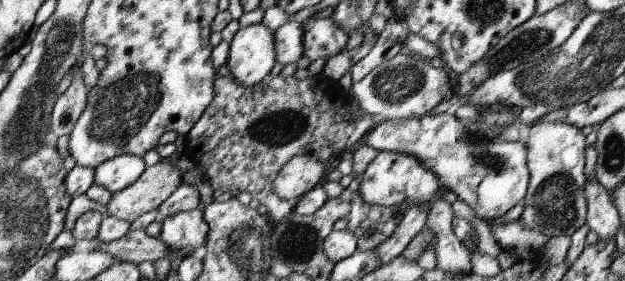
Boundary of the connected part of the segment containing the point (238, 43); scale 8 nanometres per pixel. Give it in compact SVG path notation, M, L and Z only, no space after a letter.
M263 24L239 28L229 42L229 58L225 62L229 74L245 88L257 86L275 64L273 32Z

